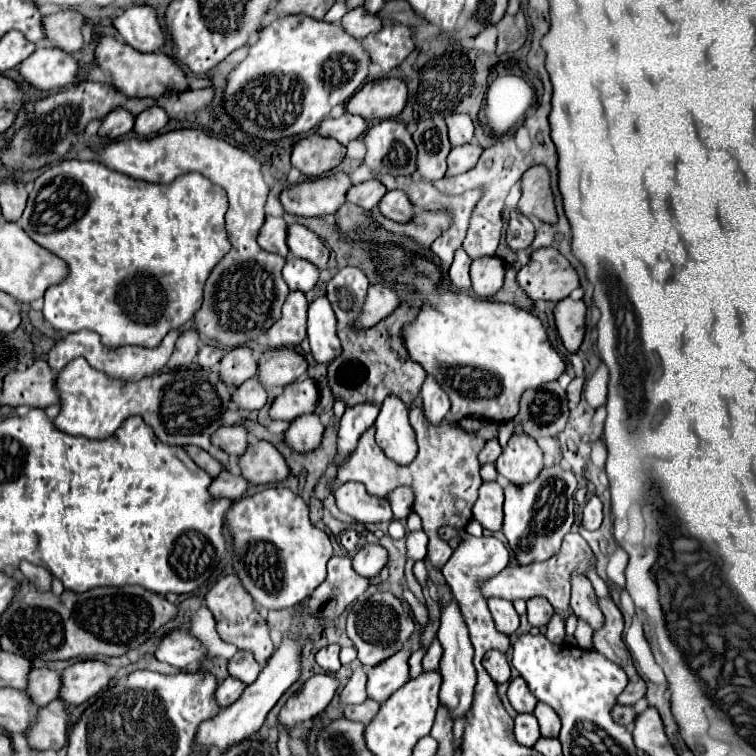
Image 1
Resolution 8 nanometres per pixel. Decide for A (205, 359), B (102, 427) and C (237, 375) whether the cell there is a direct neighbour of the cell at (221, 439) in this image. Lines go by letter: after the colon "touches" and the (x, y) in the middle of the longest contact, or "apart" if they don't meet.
A: apart
B: touches (218, 447)
C: apart

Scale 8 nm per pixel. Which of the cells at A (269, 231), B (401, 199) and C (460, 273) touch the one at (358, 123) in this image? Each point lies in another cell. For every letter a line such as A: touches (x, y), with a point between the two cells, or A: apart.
A: apart
B: apart
C: apart

